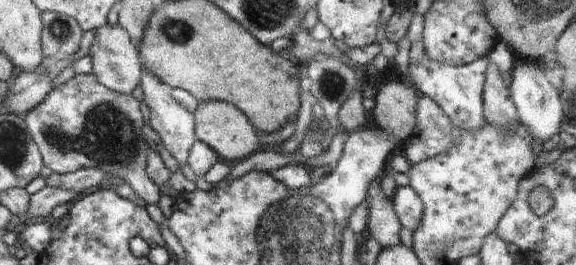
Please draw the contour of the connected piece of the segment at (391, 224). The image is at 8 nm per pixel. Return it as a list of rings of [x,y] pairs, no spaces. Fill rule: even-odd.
[[[382,173],[380,177],[371,180],[367,188],[365,201],[369,216],[366,228],[382,248],[389,248],[389,246],[397,246],[400,243],[399,232],[401,232],[402,224],[395,214],[392,198],[383,192],[381,184],[383,176]]]

